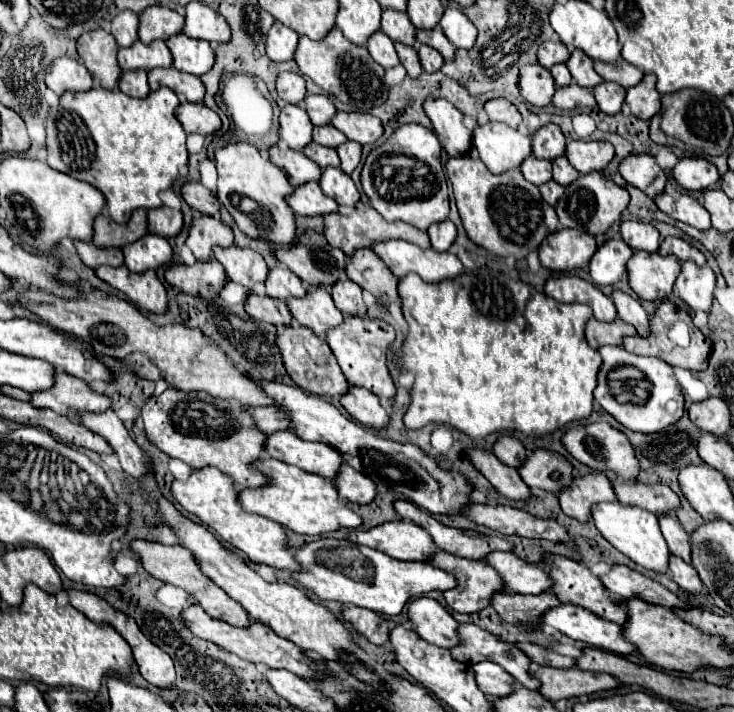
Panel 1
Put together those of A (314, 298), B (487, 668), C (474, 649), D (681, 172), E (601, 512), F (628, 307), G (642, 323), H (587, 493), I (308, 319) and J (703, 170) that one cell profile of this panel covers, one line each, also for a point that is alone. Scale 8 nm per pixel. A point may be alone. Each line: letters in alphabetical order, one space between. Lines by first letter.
A I
B
C
D J
E
F G
H

